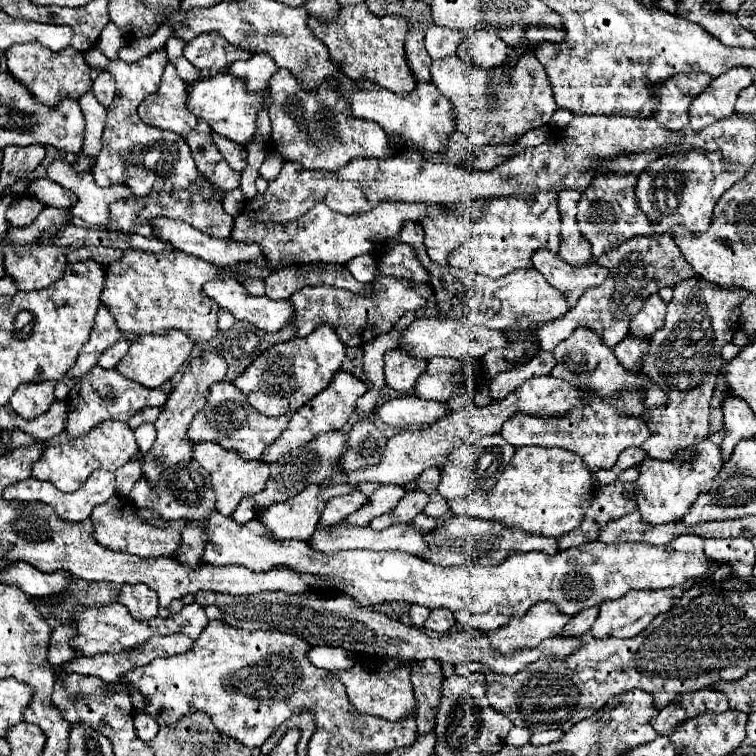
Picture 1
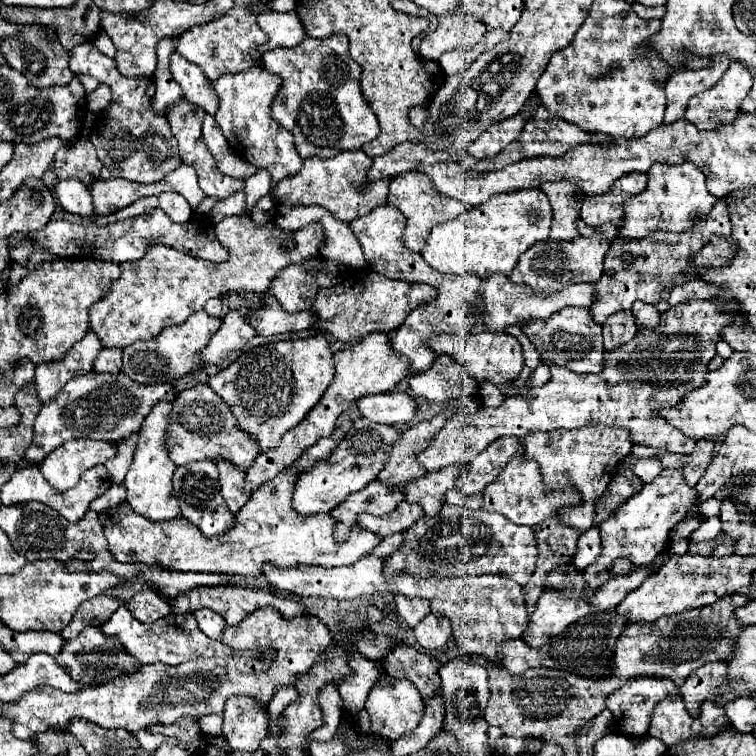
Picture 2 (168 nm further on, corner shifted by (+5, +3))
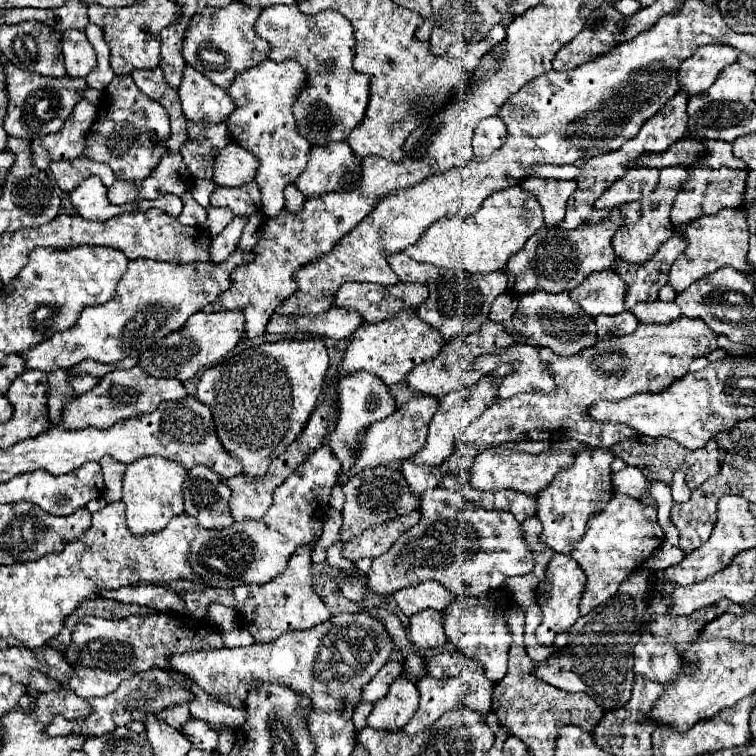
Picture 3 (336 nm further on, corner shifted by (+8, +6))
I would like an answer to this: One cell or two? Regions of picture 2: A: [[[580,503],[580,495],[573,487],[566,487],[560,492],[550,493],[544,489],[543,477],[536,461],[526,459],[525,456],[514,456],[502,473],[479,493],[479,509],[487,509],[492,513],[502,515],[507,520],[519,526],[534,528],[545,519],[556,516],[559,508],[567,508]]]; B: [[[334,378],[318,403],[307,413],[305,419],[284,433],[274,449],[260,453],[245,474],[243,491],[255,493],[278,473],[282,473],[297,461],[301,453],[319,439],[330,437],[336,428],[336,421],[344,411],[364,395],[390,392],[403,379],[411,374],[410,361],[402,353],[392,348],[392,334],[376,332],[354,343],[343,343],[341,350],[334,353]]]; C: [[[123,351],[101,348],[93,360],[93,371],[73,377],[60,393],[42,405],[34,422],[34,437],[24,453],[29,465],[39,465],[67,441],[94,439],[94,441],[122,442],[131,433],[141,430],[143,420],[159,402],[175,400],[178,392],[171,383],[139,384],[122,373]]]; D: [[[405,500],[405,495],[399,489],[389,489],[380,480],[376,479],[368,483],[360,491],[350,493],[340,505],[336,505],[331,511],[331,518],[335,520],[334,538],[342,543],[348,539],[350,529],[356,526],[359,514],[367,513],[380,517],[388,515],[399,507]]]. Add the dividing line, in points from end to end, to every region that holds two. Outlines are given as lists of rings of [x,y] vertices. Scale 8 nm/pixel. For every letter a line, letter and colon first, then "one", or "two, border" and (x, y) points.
A: one
B: one
C: two, border (94, 371), (108, 372), (121, 371)
D: one

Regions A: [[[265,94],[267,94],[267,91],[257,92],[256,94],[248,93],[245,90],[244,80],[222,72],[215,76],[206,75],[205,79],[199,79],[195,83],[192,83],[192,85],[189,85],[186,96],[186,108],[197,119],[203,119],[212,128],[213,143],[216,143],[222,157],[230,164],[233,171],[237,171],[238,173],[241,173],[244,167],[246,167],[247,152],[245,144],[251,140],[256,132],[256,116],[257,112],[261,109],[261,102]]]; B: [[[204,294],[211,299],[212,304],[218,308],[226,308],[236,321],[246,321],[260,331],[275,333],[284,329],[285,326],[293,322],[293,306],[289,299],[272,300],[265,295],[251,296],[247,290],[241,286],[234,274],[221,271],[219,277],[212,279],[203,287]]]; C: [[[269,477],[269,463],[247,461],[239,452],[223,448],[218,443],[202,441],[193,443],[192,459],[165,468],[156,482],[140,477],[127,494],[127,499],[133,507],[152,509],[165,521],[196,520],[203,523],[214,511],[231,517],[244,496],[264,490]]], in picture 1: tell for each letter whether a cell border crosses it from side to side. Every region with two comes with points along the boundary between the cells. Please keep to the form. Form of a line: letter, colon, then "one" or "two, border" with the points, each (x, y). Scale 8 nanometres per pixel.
A: two, border (213, 132), (215, 131), (244, 145)
B: one
C: two, border (192, 459), (210, 477), (211, 488), (215, 497), (215, 510)

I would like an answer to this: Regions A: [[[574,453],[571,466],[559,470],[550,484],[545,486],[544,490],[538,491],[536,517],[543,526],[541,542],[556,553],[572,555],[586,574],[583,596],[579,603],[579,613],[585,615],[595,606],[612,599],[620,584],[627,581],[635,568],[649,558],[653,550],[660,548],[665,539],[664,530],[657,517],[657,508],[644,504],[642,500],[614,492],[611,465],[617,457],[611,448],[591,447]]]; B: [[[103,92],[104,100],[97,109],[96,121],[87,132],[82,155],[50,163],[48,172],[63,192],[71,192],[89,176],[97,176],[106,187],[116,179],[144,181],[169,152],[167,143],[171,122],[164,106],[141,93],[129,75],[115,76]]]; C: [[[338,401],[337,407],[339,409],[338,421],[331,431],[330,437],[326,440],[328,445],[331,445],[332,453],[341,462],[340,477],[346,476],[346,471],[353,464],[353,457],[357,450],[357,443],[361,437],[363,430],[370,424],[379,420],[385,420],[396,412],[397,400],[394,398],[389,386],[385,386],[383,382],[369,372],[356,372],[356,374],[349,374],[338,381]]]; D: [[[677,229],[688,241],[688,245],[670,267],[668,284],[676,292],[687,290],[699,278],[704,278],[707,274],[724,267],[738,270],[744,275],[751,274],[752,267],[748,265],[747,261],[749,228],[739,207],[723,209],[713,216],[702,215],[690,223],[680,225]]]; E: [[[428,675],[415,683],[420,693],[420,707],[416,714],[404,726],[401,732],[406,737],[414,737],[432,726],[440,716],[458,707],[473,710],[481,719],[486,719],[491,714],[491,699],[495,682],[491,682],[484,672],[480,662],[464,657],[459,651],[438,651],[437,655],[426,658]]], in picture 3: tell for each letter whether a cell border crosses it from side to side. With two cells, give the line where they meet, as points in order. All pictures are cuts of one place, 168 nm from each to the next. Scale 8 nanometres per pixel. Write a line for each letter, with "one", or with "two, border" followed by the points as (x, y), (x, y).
A: two, border (615, 493), (601, 511), (587, 522), (587, 527), (572, 548), (571, 554)
B: two, border (82, 155), (99, 162), (104, 162), (117, 178)
C: one
D: one
E: two, border (428, 675), (438, 678), (457, 676), (464, 688), (464, 695), (460, 702), (461, 706)

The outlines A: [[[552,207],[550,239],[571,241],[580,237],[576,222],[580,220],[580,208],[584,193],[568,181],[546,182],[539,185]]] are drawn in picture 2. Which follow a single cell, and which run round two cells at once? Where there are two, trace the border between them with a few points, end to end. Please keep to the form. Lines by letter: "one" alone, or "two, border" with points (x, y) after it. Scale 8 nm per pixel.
A: one

